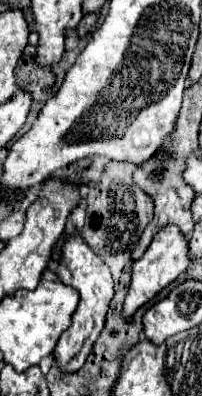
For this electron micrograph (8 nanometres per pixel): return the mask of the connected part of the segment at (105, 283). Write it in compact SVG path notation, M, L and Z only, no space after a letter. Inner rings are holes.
M72 234L66 240L66 244L62 248L60 268L56 274L66 286L72 286L80 292L80 304L72 316L72 326L60 336L58 346L54 350L54 360L56 360L58 370L62 374L74 374L84 366L84 362L92 350L92 344L96 342L96 338L100 336L100 332L104 328L104 318L106 318L110 300L114 296L114 280L112 280L108 266L104 266L104 262L86 246L86 242L80 238L80 234Z

